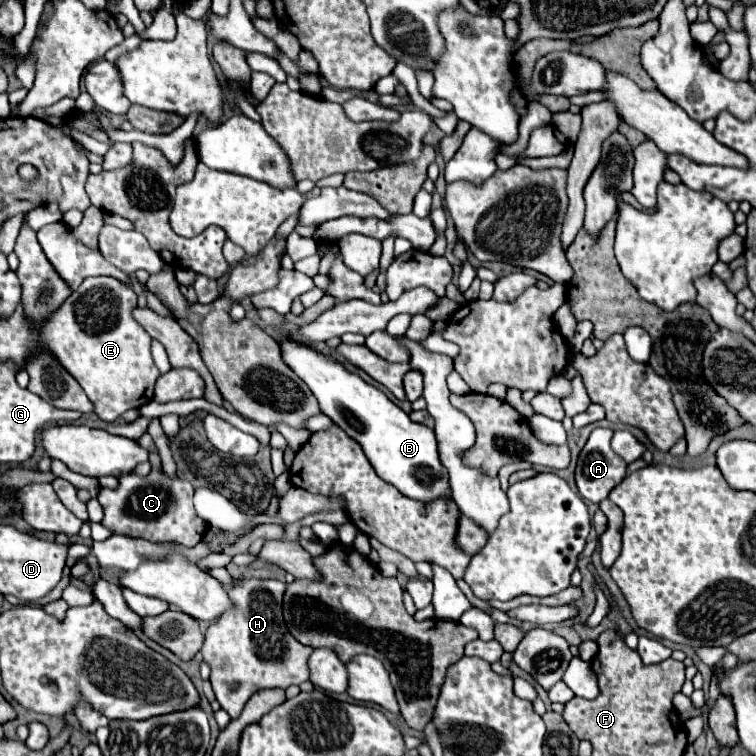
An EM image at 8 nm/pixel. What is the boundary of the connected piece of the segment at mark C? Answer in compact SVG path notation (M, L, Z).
M152 469L146 477L140 477L132 471L128 475L118 477L116 489L100 487L98 501L104 507L102 525L106 525L118 535L140 537L152 543L176 541L184 547L194 547L196 543L200 543L204 531L208 529L208 523L196 515L192 495L192 483L180 477L168 477L160 469Z

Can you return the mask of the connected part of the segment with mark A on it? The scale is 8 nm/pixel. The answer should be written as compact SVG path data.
M594 429L576 465L576 485L584 499L600 503L626 477L626 463L610 447L614 431Z

